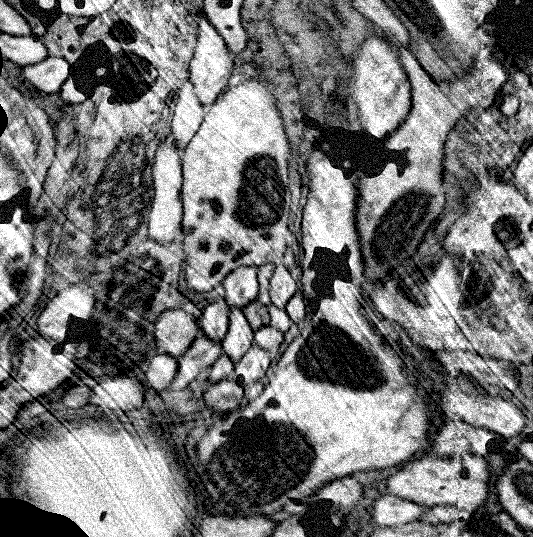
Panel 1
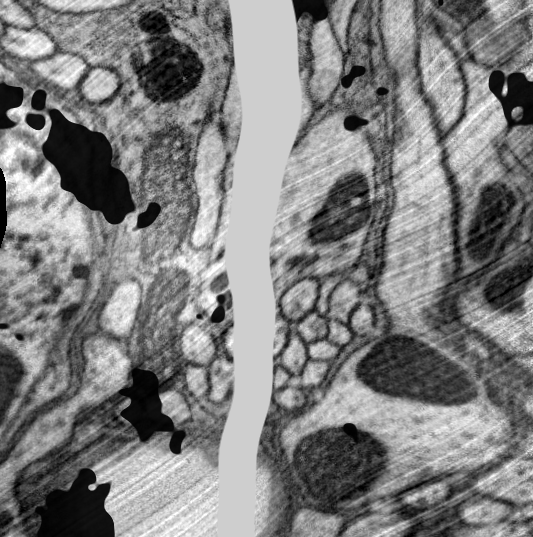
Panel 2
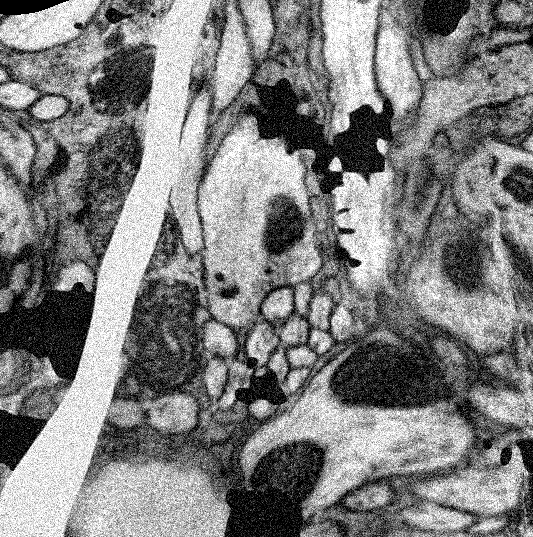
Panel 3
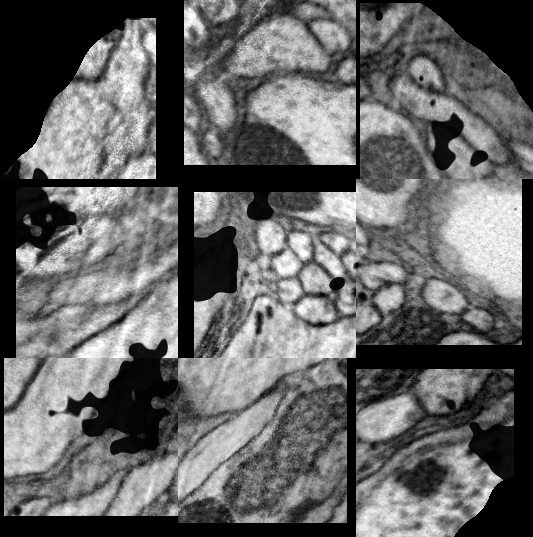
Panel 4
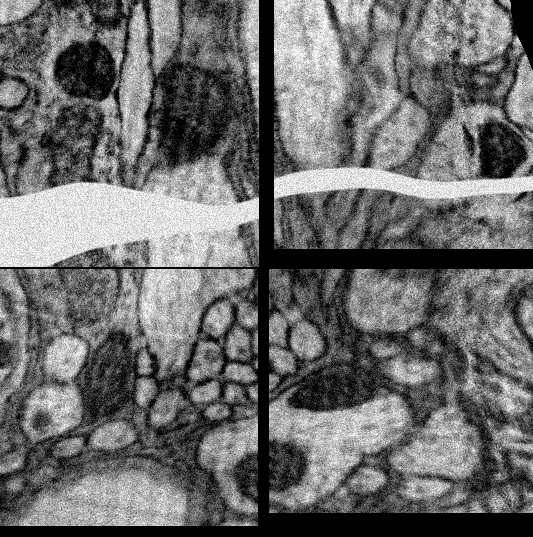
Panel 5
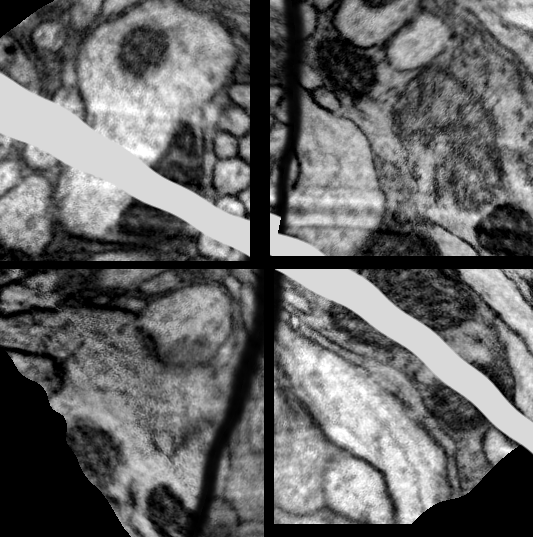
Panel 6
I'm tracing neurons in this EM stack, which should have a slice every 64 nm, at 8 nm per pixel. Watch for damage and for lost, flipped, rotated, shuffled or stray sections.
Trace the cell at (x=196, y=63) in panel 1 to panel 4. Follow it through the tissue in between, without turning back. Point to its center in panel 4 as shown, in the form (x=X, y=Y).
(x=93, y=504)

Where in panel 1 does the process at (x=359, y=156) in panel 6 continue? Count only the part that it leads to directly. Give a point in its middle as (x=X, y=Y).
(x=237, y=202)

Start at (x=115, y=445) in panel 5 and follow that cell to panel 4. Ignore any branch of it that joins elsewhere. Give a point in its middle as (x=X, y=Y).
(x=445, y=297)

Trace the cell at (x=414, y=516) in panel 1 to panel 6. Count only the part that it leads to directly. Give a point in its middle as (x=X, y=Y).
(x=7, y=175)

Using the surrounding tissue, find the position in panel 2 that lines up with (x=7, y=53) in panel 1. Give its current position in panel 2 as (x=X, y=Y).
(x=22, y=50)

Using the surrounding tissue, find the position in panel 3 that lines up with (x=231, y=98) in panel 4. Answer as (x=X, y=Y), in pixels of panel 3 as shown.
(x=475, y=412)

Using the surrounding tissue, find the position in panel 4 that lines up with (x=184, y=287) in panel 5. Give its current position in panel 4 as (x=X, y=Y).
(x=309, y=354)

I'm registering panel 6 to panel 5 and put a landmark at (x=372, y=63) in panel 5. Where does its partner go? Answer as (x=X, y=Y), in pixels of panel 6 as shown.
(x=282, y=456)

